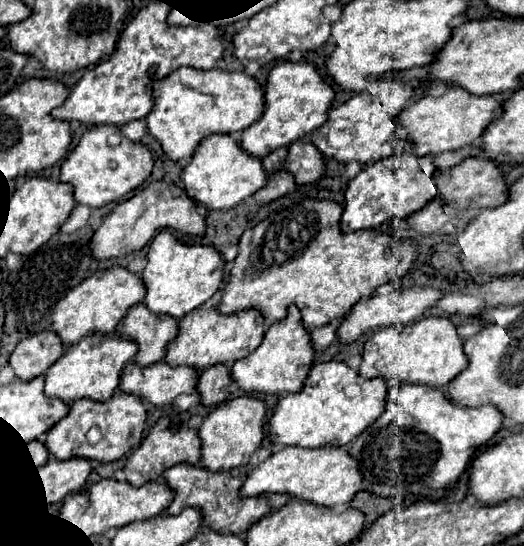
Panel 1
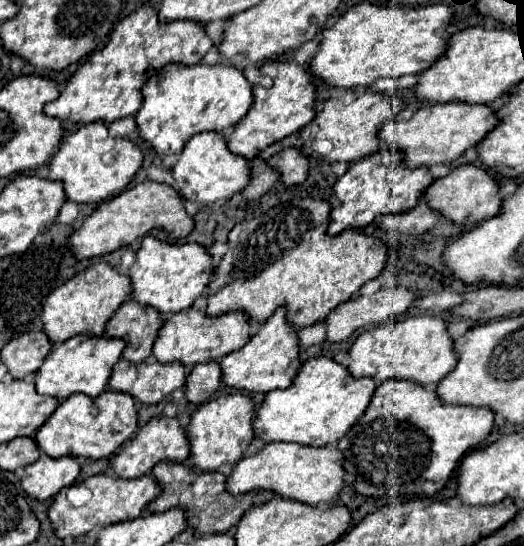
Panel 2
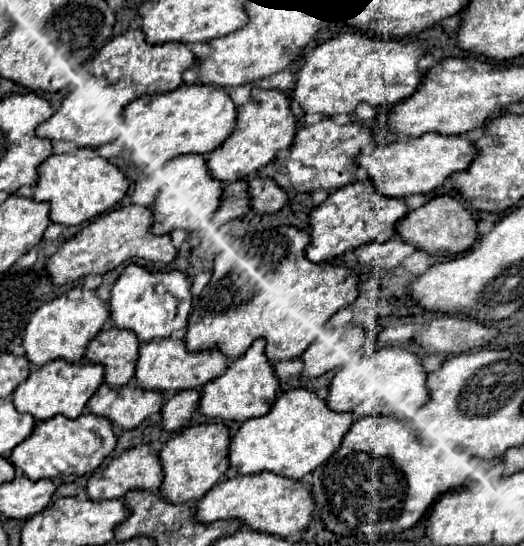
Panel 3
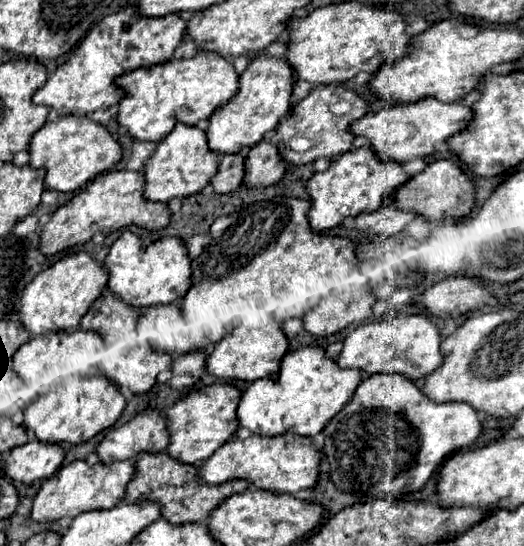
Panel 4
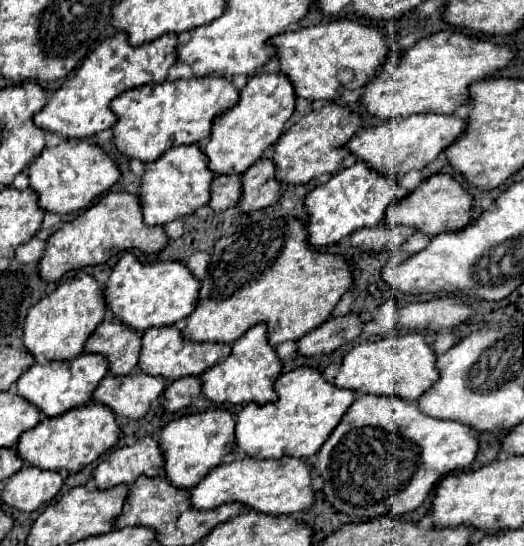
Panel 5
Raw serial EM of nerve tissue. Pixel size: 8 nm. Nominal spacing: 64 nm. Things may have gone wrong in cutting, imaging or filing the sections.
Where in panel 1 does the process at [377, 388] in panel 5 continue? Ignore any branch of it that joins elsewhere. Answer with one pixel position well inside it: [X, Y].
[430, 353]

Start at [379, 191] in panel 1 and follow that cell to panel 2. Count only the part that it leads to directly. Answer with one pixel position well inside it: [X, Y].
[381, 185]

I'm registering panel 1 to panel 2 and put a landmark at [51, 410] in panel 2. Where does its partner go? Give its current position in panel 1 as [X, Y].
[56, 417]

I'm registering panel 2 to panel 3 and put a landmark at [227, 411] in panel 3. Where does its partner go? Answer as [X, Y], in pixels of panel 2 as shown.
[244, 385]

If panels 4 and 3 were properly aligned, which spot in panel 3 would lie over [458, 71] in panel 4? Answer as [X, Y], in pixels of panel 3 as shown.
[452, 110]

